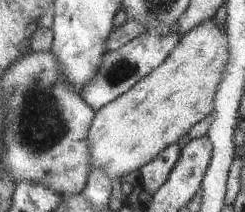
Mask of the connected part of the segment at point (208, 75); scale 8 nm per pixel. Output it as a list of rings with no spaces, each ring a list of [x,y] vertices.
[[[212,20],[186,32],[180,42],[158,68],[139,80],[130,90],[108,102],[95,111],[90,130],[88,130],[88,146],[90,146],[90,167],[104,170],[111,180],[121,181],[126,174],[142,168],[152,162],[167,146],[177,144],[192,126],[204,120],[214,110],[214,95],[222,80],[228,62],[228,36],[225,28],[214,25]]]

